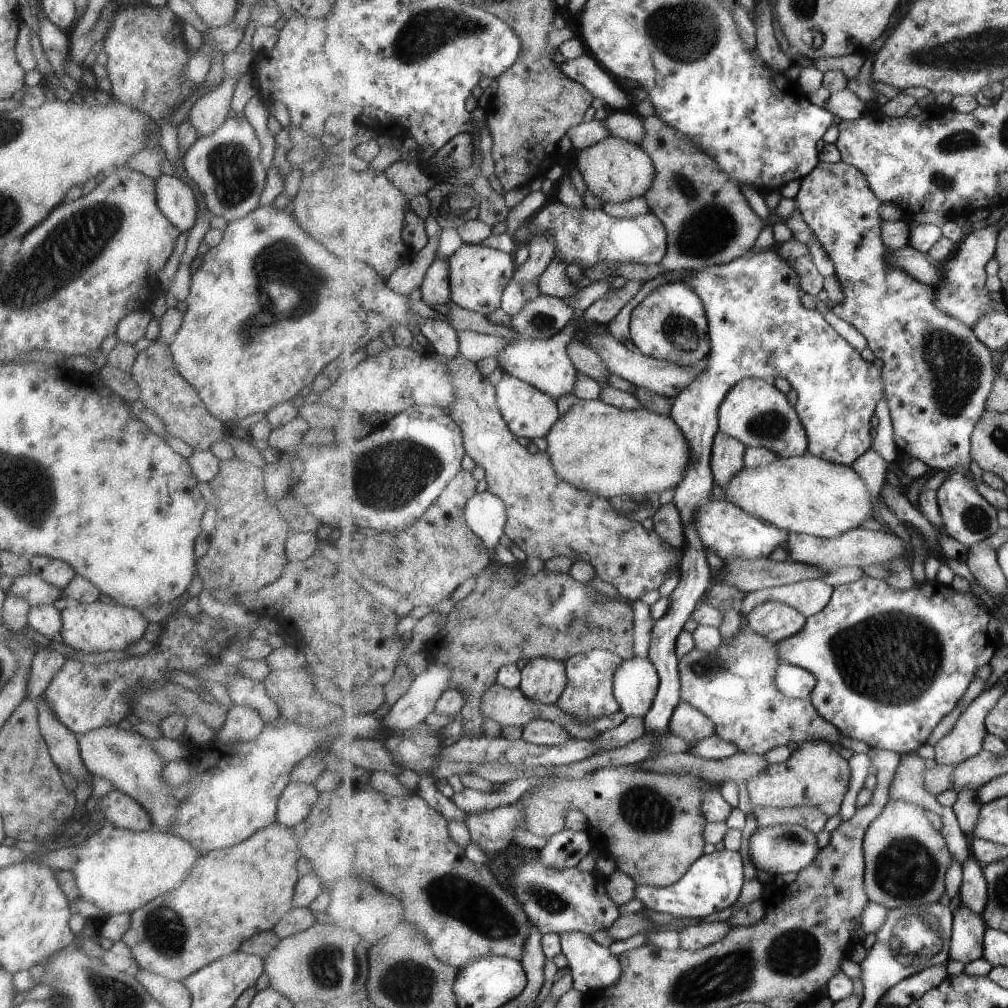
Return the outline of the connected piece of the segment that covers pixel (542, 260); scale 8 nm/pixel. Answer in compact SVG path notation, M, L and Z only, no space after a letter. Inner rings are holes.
M539 238L537 242L533 242L533 248L529 250L529 258L518 266L514 274L514 281L521 288L539 281L556 258L555 244L551 244L547 238Z

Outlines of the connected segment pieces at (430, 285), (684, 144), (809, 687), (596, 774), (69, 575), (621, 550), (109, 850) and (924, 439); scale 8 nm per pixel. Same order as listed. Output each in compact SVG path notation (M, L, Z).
M437 256L422 285L422 301L428 306L447 304L451 291L451 256Z
M652 115L643 120L645 138L641 147L655 164L655 183L645 194L650 212L666 227L668 248L662 266L669 270L702 270L707 266L728 264L746 254L765 226L784 223L770 213L761 219L749 206L737 182L727 176L711 156L707 156L691 138L667 126L663 118Z
M781 662L777 673L777 686L789 698L810 698L818 686L819 678L809 670Z
M628 765L617 768L606 767L599 770L597 769L594 772L585 775L582 779L579 778L579 780L567 780L567 778L553 776L551 776L551 778L545 777L541 782L537 783L537 786L534 786L529 791L529 794L526 793L520 799L520 802L523 802L523 806L527 806L527 826L525 830L540 836L551 837L552 835L559 833L561 829L564 829L566 827L565 814L567 814L569 808L579 808L579 810L583 810L583 812L587 814L589 820L589 834L593 846L599 848L601 853L612 856L616 864L616 870L623 872L623 874L629 874L629 876L635 880L636 884L665 887L675 884L675 882L679 882L679 880L687 874L687 870L690 870L691 866L694 866L694 863L698 862L698 859L704 856L703 848L705 848L706 844L706 841L704 840L704 831L706 830L708 821L702 812L703 790L715 788L715 790L721 791L723 784L725 784L725 781L723 780L721 780L721 782L717 782L717 780L705 780L705 778L699 778L699 776L693 776L693 774L683 774L683 776L679 776L679 774L659 774L659 772L647 772L647 770L641 770L641 768L637 768L637 765Z
M44 555L28 558L30 574L35 574L56 588L63 588L76 576L75 572L65 562L48 558Z
M461 353L445 359L449 360L447 366L455 380L455 390L458 391L455 400L457 404L448 408L447 413L462 427L467 455L475 464L487 470L489 491L503 498L508 517L504 533L527 556L536 556L544 562L559 556L591 562L596 567L597 577L613 585L620 596L633 601L640 600L647 592L658 589L673 570L680 572L681 553L664 541L655 529L647 530L641 522L619 513L611 506L610 500L602 495L581 490L571 482L566 482L555 470L551 454L547 454L546 451L531 454L525 446L519 444L518 437L511 431L503 416L496 387L482 374L475 362L465 358Z
M105 822L95 834L75 845L75 864L71 874L79 899L95 904L107 916L114 913L131 914L155 896L179 886L199 856L200 853L191 844L175 837L175 834L163 833L156 828L147 831L119 829Z
M821 161L801 185L801 192L796 198L799 209L833 263L834 275L843 288L843 302L835 304L832 312L855 326L867 338L868 348L884 363L881 370L884 396L891 406L895 441L900 451L919 459L930 469L952 467L938 488L939 510L948 534L965 547L973 547L1000 530L997 508L981 496L969 476L975 426L987 412L987 402L999 373L993 364L992 351L977 338L971 326L939 308L938 291L934 287L905 270L897 270L889 262L892 251L883 240L883 226L886 225L882 218L883 203L861 170L844 161L838 164Z

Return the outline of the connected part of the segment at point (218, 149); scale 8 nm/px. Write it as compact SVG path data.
M248 72L235 82L230 101L235 118L227 118L215 132L207 136L198 136L182 158L183 170L203 195L207 211L212 216L221 216L226 223L244 218L253 211L266 184L267 173L259 162L261 146L251 124L243 116L243 106L247 100L259 94L251 78L252 74Z

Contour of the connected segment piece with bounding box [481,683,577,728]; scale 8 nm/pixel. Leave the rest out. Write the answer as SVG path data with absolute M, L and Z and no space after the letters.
M498 683L487 690L481 704L484 719L491 718L502 726L524 728L531 720L544 719L562 726L577 723L556 704L540 704L525 696L521 688L507 689Z

